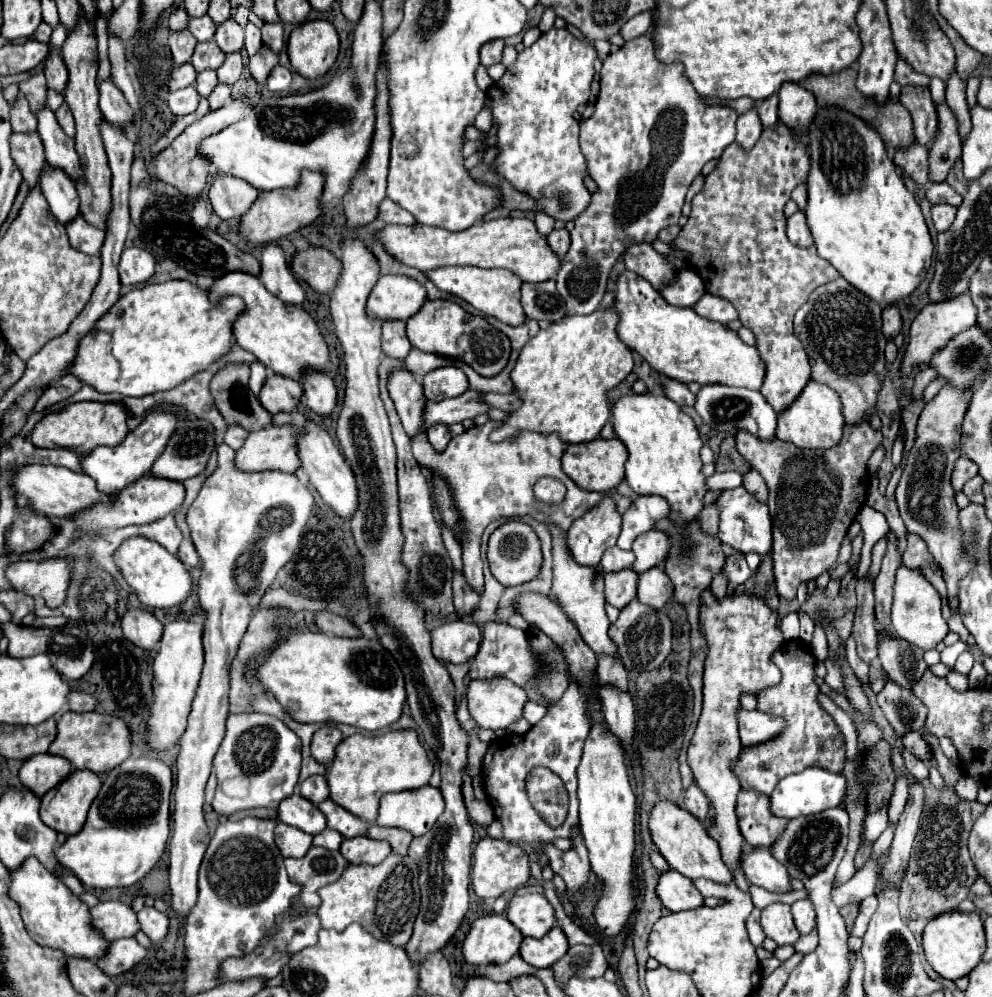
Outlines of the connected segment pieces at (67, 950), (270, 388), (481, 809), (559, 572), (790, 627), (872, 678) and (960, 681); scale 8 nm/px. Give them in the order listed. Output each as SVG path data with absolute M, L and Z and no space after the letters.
M28 858L20 864L20 868L10 870L10 898L18 902L20 916L28 934L42 946L58 948L68 958L90 958L98 960L104 956L104 948L108 942L92 928L88 922L88 908L74 896L52 872L48 872L36 858Z
M268 374L262 390L260 390L260 404L270 412L292 412L296 410L302 396L300 382L280 374Z
M466 768L462 772L462 796L464 796L464 804L466 804L466 810L468 810L468 816L480 824L480 826L488 826L494 822L494 810L488 802L478 802L474 798L474 792L472 792L472 778L468 776Z
M550 528L554 536L554 584L552 590L556 598L560 600L564 612L568 612L570 620L578 626L582 640L596 652L596 654L610 654L618 656L616 644L608 636L608 616L604 612L604 588L602 578L598 578L596 568L580 568L578 564L572 564L572 558L568 558L568 550L564 548L564 532L560 528Z
M790 612L788 616L782 618L780 622L780 630L784 634L784 640L798 640L798 630L800 630L800 622L798 622L798 614Z
M870 664L870 674L868 674L868 684L872 688L874 694L878 694L884 686L884 670L878 666L878 664Z
M950 670L950 674L946 676L948 684L954 688L954 690L968 690L968 678L964 674L956 674L954 670Z

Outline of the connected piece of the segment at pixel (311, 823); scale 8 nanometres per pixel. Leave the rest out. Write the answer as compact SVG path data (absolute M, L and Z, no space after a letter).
M292 794L280 802L278 820L288 826L300 828L302 832L312 836L316 836L326 828L326 818L318 810L318 806L300 794Z

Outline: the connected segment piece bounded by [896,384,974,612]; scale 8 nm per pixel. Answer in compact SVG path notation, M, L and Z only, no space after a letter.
M948 384L936 394L934 400L926 404L918 420L916 444L910 450L900 484L896 488L896 502L898 502L900 516L904 520L906 530L912 534L918 534L928 544L928 550L932 552L934 560L944 572L948 596L952 598L950 600L952 612L958 610L958 600L956 600L958 582L974 564L974 560L966 556L962 548L960 524L956 520L958 506L954 502L954 490L950 484L954 462L960 456L960 428L962 428L962 420L968 410L972 392L974 392L972 388L956 388Z

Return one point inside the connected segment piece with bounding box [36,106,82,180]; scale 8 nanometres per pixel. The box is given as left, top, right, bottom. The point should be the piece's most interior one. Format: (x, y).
(60, 150)

